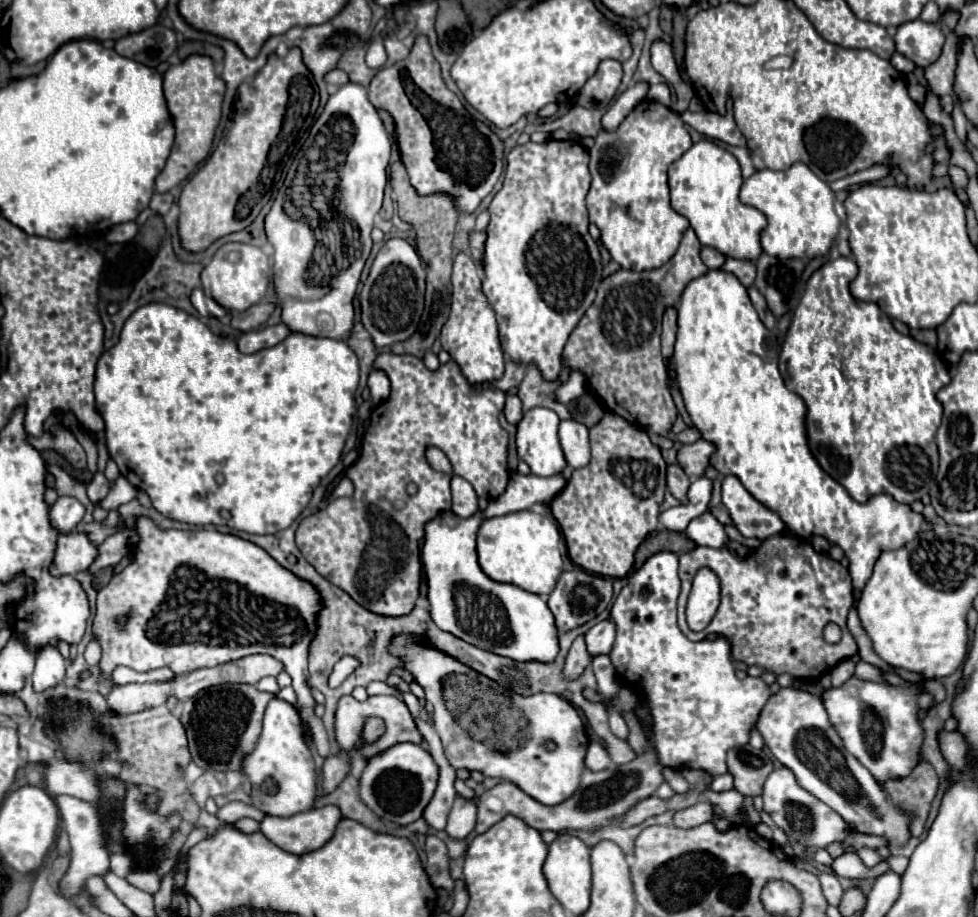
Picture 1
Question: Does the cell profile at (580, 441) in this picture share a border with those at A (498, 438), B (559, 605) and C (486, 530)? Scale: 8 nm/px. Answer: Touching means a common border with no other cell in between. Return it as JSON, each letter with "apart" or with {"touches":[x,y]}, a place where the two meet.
{"A":"apart","B":"apart","C":"apart"}

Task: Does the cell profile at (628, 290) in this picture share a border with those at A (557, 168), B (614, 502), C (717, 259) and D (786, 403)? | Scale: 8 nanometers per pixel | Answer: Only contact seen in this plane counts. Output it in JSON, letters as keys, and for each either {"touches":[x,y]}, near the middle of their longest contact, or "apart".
{"A":{"touches":[579,321]},"B":{"touches":[625,419]},"C":{"touches":[702,260]},"D":{"touches":[688,283]}}

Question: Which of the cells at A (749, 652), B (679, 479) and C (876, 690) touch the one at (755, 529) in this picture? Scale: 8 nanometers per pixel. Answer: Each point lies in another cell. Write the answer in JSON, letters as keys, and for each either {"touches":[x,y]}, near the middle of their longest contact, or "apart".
{"A":{"touches":[773,535]},"B":"apart","C":"apart"}

